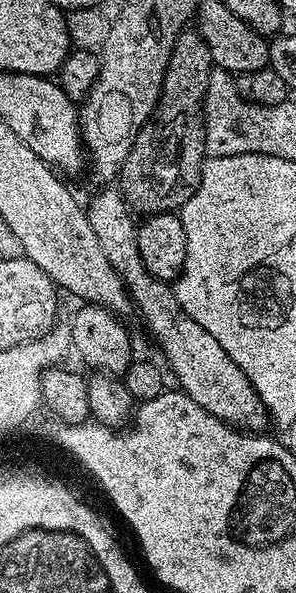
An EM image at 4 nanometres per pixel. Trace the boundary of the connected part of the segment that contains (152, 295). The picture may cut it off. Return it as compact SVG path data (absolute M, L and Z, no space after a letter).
M105 187L102 193L95 194L93 202L87 205L87 212L107 259L111 259L111 267L115 267L115 271L123 279L136 316L145 320L150 335L165 352L170 365L168 368L171 373L173 368L173 373L181 384L178 385L180 392L199 403L203 411L207 411L215 419L226 421L228 425L242 431L264 430L261 428L270 424L271 418L247 375L237 366L235 359L231 359L231 355L227 355L227 351L219 347L219 339L215 339L211 331L207 331L199 323L195 323L191 315L187 315L187 311L179 303L174 286L147 271L139 255L135 217L120 188Z

